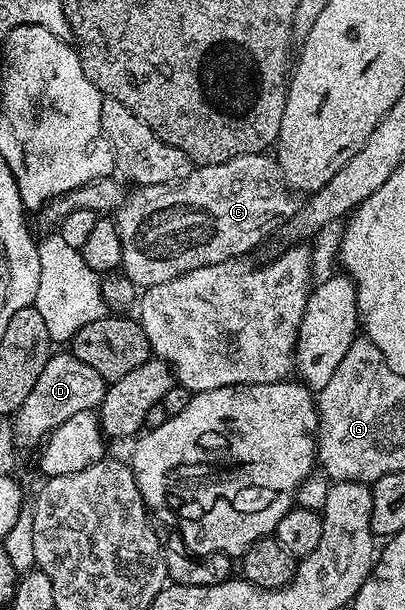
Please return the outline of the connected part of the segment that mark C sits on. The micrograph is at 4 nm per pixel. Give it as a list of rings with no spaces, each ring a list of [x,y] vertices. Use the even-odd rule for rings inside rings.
[[[267,153],[234,156],[234,160],[222,164],[196,166],[181,182],[133,189],[114,214],[118,240],[122,240],[122,274],[136,288],[147,288],[166,284],[166,280],[174,280],[191,270],[243,259],[263,238],[275,235],[284,221],[296,214],[296,198],[285,184],[275,157]]]

